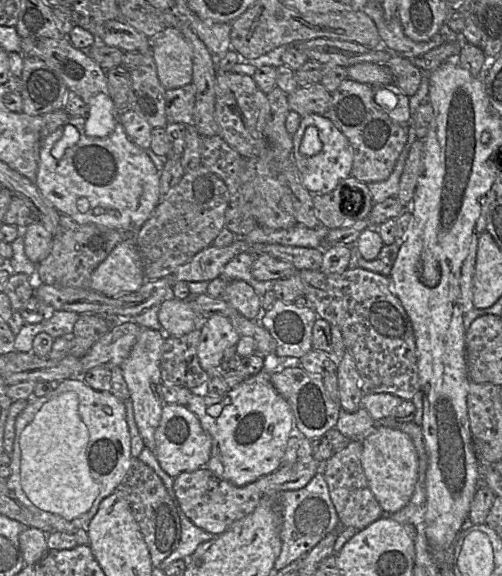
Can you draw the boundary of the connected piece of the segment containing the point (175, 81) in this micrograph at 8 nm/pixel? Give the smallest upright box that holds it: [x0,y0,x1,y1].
[152,28,192,90]

